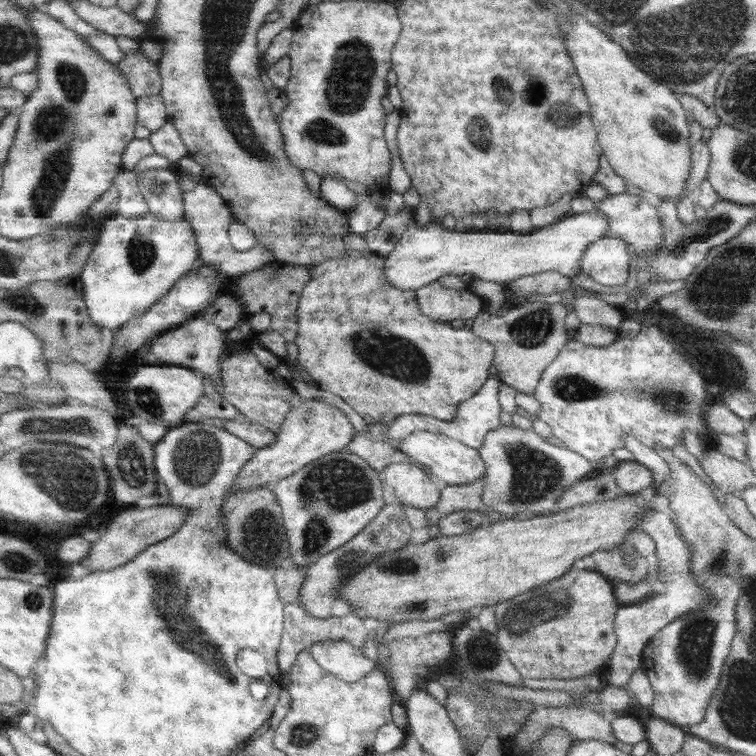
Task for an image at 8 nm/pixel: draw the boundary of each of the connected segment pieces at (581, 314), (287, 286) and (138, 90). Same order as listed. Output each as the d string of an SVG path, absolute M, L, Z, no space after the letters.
M579 291L573 300L576 315L582 323L604 325L616 329L616 338L620 338L620 327L624 319L621 308L606 303L584 291Z
M274 260L258 269L225 279L225 286L230 290L230 294L240 298L242 309L248 316L267 313L271 317L269 329L278 332L285 342L294 342L298 332L298 300L308 280L312 280L311 267L292 266Z
M136 39L138 42L137 54L125 54L117 63L120 75L126 80L132 95L136 98L158 96L161 98L162 78L159 72L159 64L148 60L142 55L141 43L146 40Z

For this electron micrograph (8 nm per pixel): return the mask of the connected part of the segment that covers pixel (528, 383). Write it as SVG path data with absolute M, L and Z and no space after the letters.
M522 302L503 316L495 311L480 312L472 322L472 332L494 345L494 368L502 383L522 394L533 395L544 369L558 356L570 337L566 331L567 310L564 302Z

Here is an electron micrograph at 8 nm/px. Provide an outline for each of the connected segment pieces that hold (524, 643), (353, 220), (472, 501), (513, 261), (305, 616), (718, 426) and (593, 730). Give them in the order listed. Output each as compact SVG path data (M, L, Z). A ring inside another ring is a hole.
M570 568L557 580L548 582L542 588L502 601L494 607L497 641L504 655L523 678L560 678L572 680L582 676L598 674L608 670L609 661L617 643L614 632L614 617L621 604L613 594L613 585L596 570Z
M350 180L337 181L352 190L358 200L356 206L345 212L351 232L362 235L380 228L382 220L387 217L382 209L382 198L391 191L389 184L381 184L382 188L380 188L380 185L366 187Z
M484 478L466 485L441 484L440 500L425 510L427 527L437 526L439 520L458 511L481 511Z
M598 210L596 213L571 214L560 221L535 229L530 234L516 234L511 230L490 231L467 229L465 232L448 230L442 223L430 220L428 224L408 224L406 232L396 243L394 250L384 259L384 276L390 282L390 286L398 290L415 290L422 288L429 282L437 281L444 275L472 275L473 278L498 282L505 285L521 276L533 275L542 271L554 271L569 276L573 279L582 278L582 265L580 260L586 252L586 248L607 236L608 217Z
M298 603L283 605L284 626L281 643L277 653L278 670L288 670L296 661L300 652L307 651L314 642L324 642L324 640L342 640L352 644L356 649L363 652L368 640L369 631L364 627L363 620L354 612L343 616L331 615L330 618L314 618L308 614L303 606Z
M717 400L711 403L704 410L704 419L706 419L709 430L716 430L719 434L730 434L730 436L736 436L736 438L744 441L747 420L736 416L722 402Z
M538 706L535 714L528 719L526 726L513 737L514 751L520 752L528 745L536 743L542 733L550 727L566 729L577 740L602 740L616 745L618 740L613 733L611 722L604 719L601 712L576 706Z

